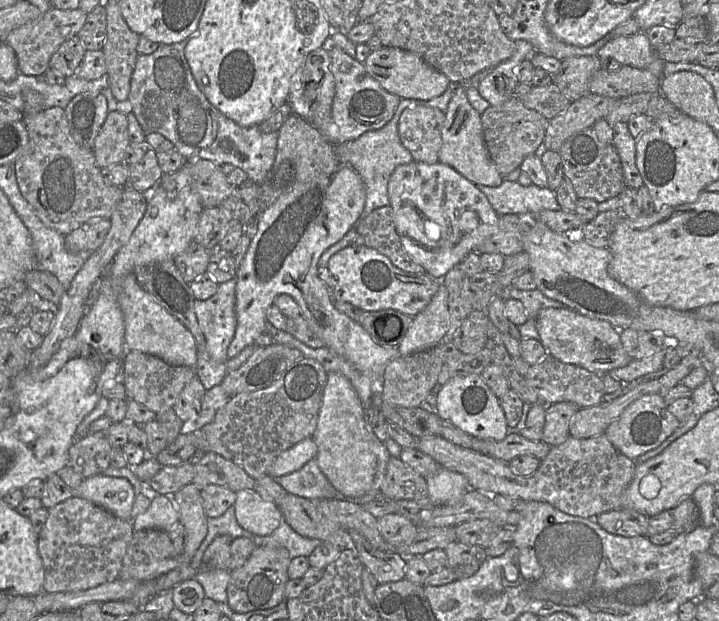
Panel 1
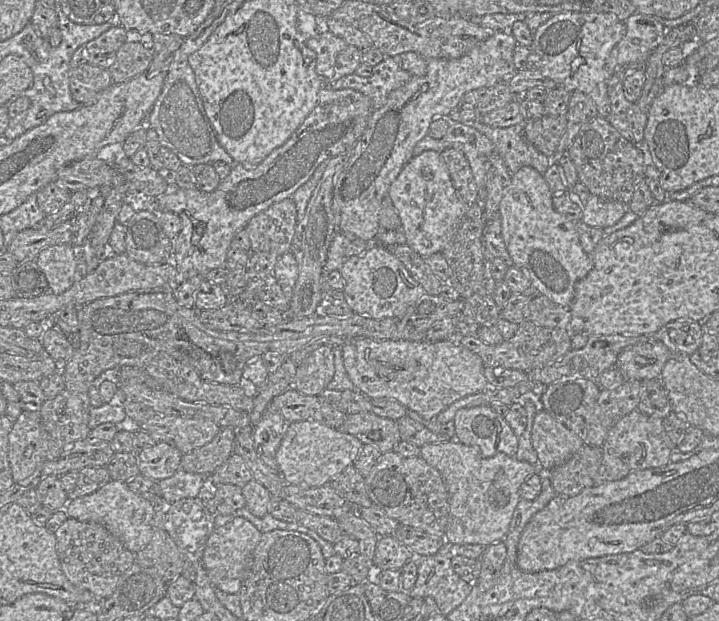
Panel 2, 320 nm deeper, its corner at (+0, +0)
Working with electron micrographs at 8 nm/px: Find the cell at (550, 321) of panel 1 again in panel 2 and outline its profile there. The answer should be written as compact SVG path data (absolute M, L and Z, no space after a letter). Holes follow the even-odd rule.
M650 340L624 349L615 366L623 374L624 380L657 379L669 358L670 351L662 342Z

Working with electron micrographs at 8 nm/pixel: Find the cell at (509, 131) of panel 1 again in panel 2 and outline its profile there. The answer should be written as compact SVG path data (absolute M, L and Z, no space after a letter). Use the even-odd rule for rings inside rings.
M566 114L544 115L535 120L525 121L525 138L541 153L548 157L556 157L557 147L565 132L566 124Z

